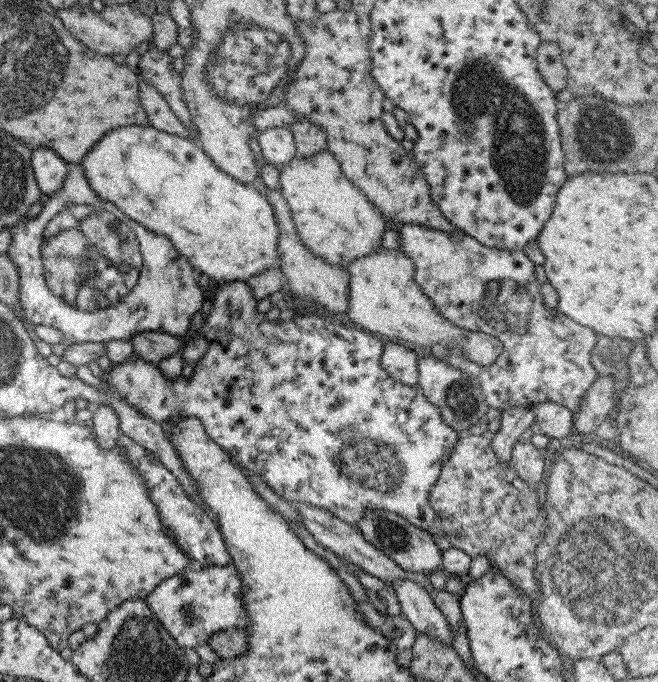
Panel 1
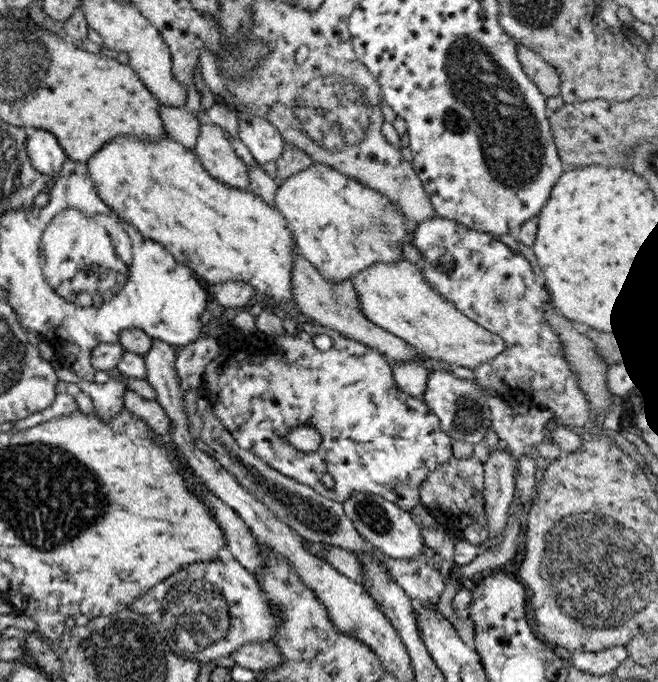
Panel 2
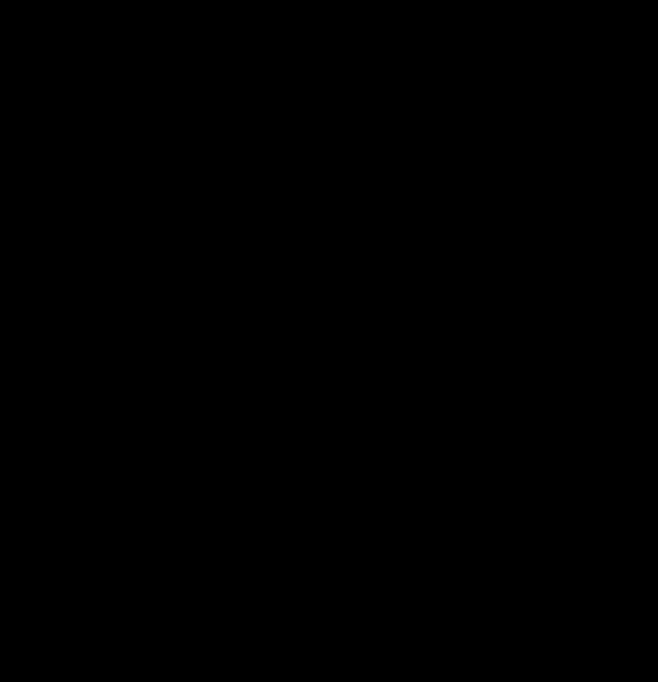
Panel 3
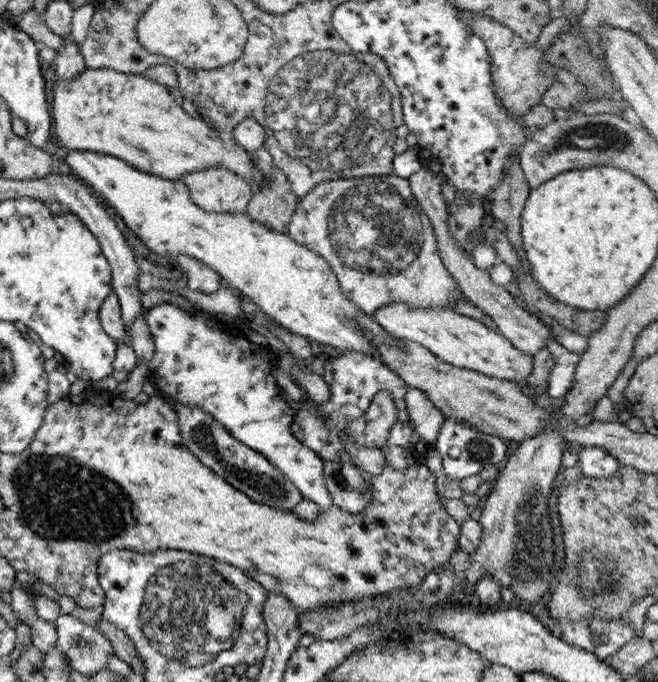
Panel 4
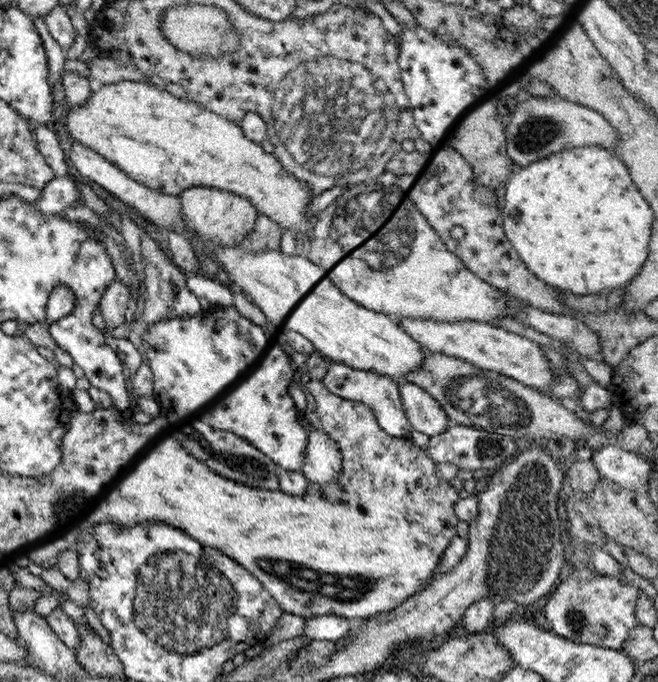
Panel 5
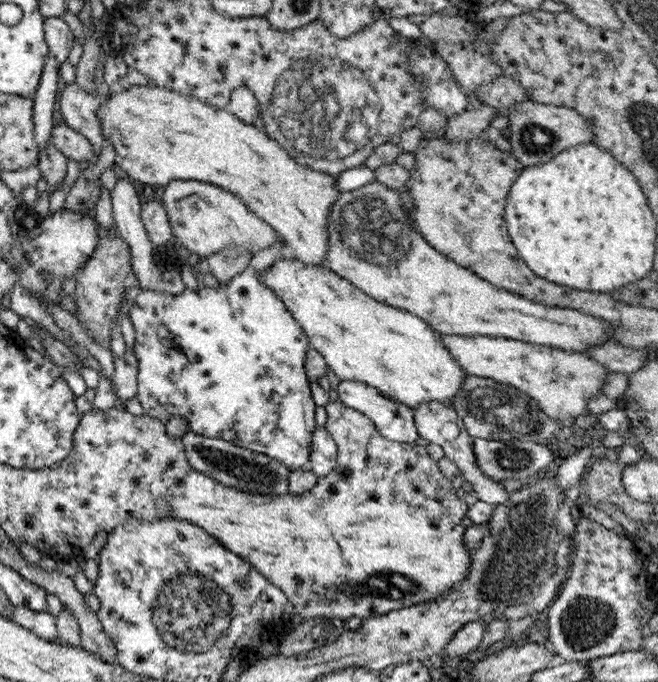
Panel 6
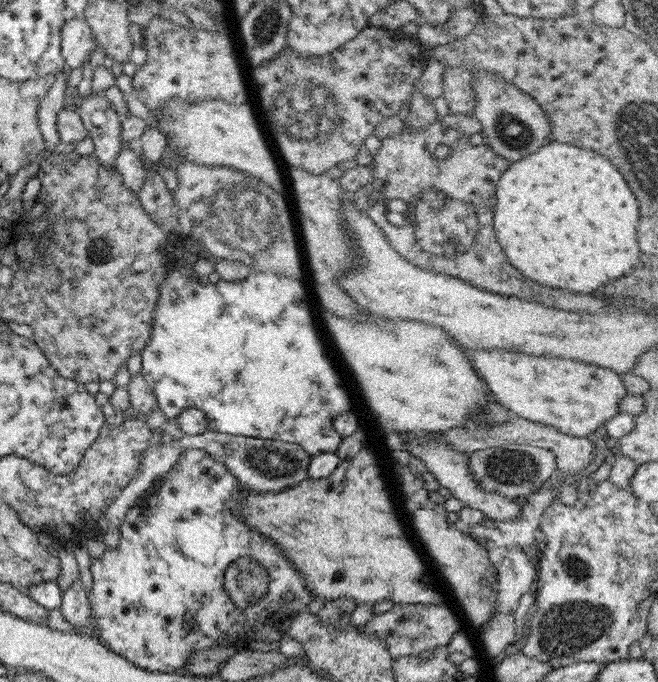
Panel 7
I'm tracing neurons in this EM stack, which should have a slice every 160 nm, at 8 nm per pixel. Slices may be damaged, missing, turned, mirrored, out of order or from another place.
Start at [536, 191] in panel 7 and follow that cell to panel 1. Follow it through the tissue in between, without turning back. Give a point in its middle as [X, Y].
[605, 247]

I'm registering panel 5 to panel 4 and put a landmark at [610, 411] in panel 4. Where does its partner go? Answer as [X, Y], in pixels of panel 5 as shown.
[604, 405]

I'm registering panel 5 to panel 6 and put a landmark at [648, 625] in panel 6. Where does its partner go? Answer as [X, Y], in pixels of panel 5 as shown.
[644, 621]

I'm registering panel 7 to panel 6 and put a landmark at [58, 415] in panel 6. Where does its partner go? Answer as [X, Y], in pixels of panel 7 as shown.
[67, 412]

